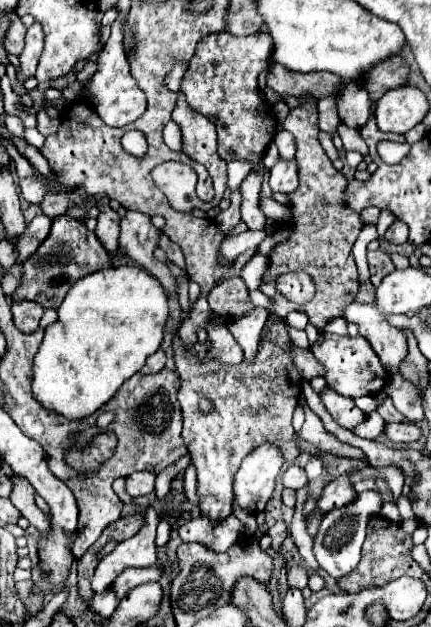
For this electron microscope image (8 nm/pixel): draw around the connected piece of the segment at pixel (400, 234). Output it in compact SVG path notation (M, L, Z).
M395 220L395 222L391 224L391 228L385 232L385 238L387 238L389 242L393 242L393 244L403 244L403 242L407 242L407 236L409 236L409 226L407 226L405 222L401 222L401 220Z

